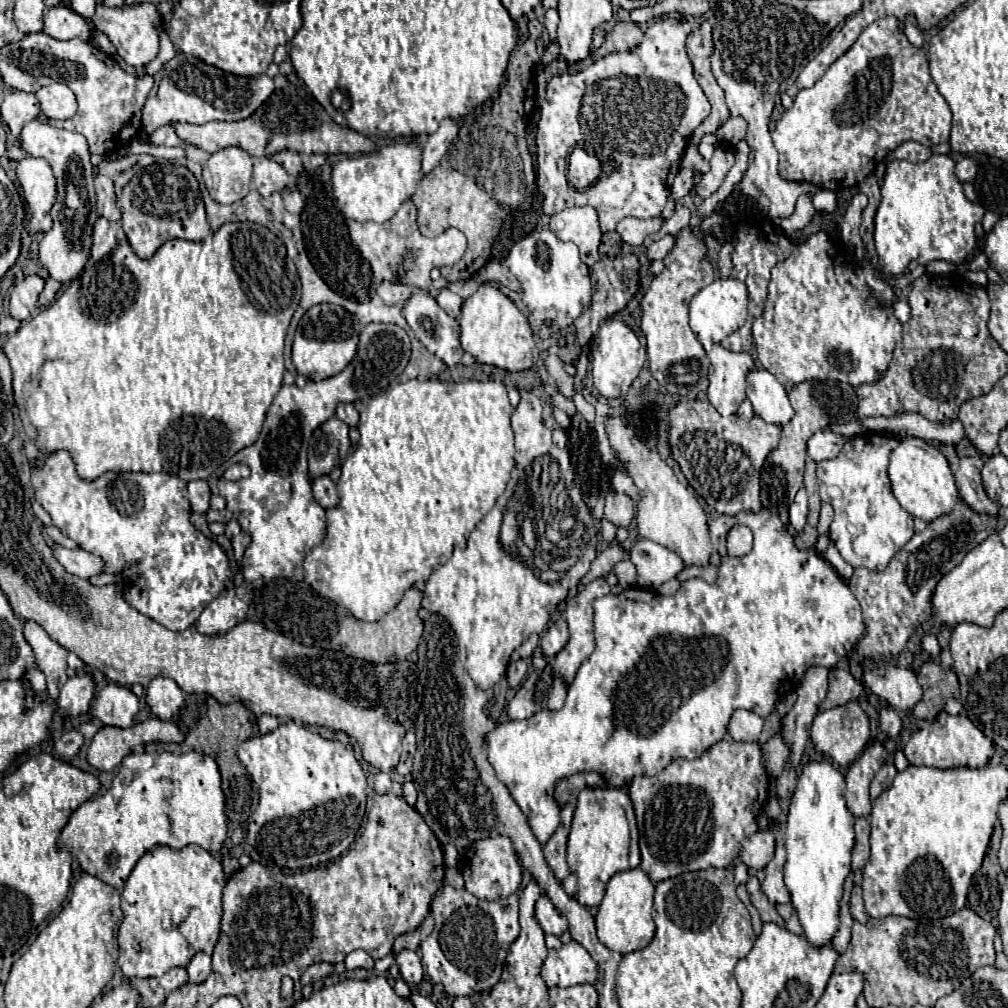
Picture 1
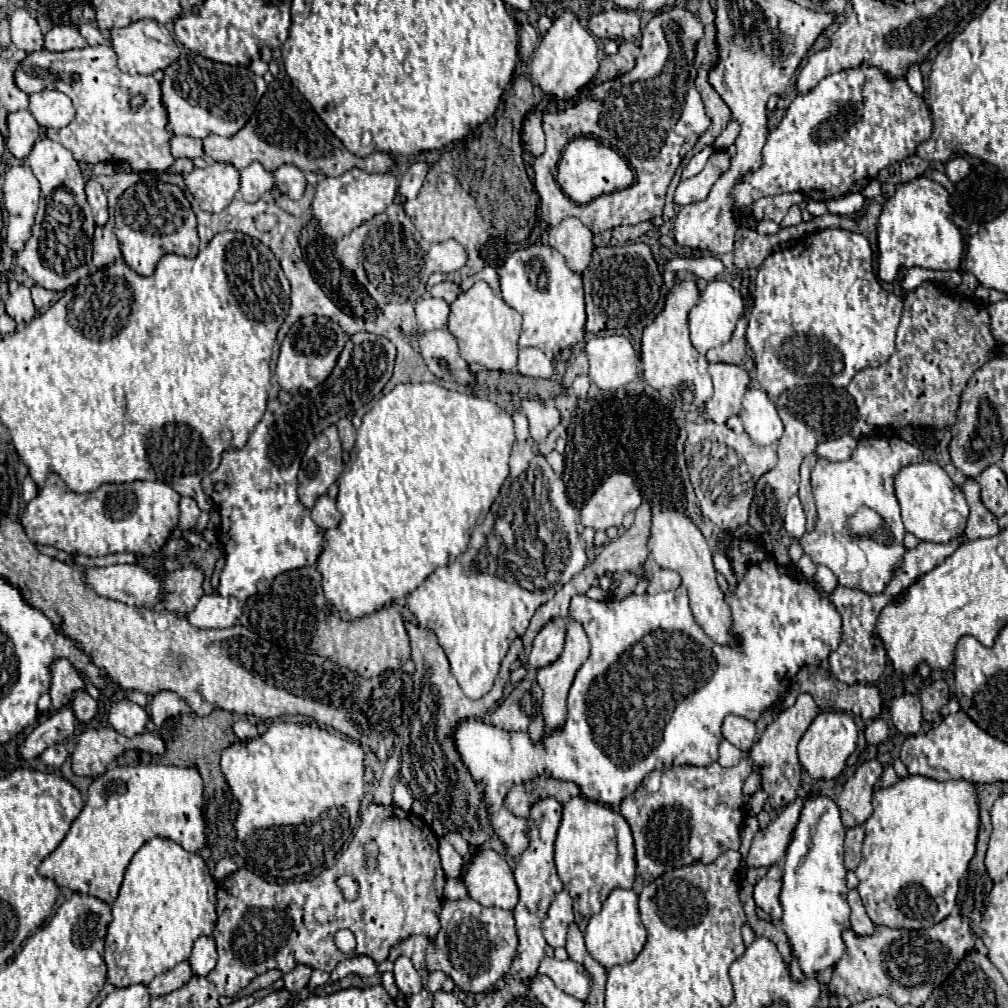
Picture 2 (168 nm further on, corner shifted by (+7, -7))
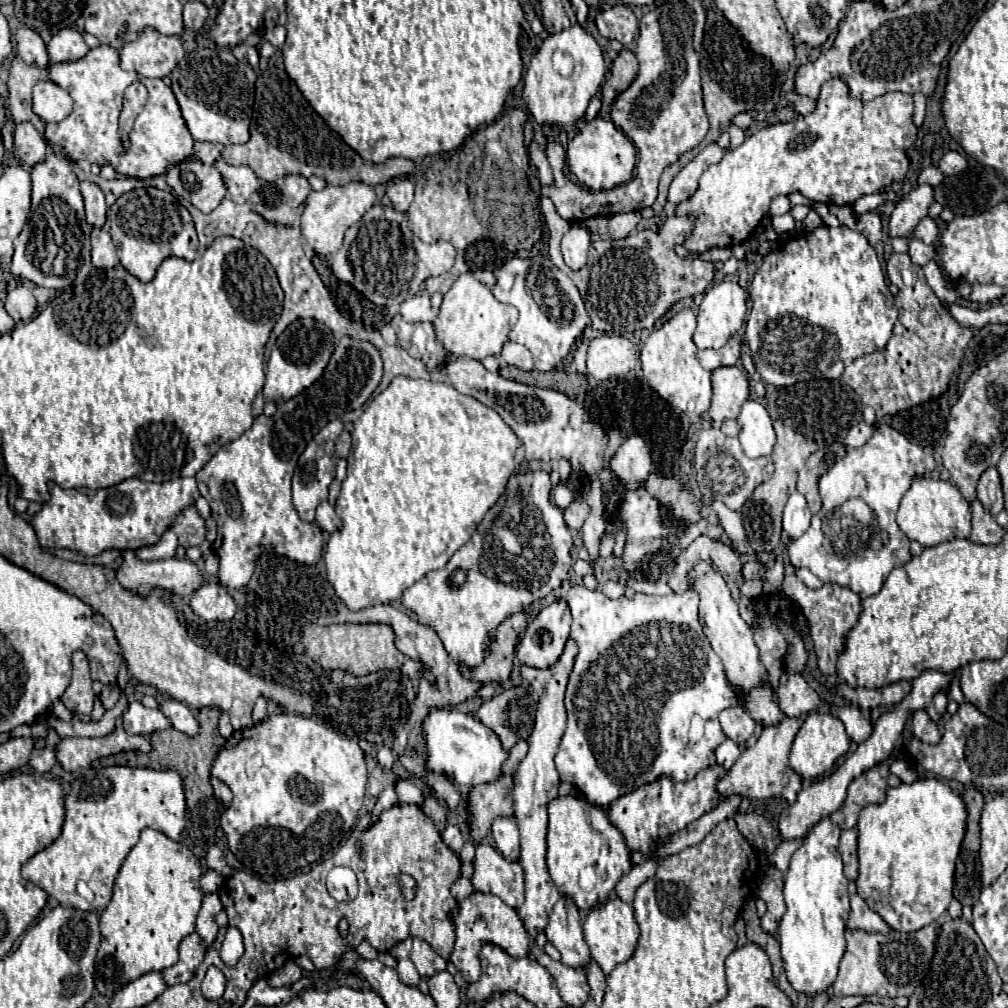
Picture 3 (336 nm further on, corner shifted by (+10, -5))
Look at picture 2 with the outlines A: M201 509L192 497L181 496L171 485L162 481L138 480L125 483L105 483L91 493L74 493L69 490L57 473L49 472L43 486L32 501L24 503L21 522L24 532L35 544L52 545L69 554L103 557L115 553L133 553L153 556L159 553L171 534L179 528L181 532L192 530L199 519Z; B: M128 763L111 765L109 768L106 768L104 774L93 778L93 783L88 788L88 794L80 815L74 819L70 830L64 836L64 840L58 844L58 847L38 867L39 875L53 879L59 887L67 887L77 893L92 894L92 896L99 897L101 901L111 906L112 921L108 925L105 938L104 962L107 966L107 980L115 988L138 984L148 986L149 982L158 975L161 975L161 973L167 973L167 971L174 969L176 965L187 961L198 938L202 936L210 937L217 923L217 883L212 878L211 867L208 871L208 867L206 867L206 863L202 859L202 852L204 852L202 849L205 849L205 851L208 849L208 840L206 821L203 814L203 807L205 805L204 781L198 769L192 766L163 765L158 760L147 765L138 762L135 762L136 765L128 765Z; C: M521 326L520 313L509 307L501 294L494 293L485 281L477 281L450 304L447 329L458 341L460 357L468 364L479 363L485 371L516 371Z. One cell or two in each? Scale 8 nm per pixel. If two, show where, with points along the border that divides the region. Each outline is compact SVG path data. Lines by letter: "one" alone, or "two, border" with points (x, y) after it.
A: two, border (181, 496), (178, 504), (179, 516), (177, 527)
B: two, border (201, 853), (188, 851), (168, 838), (151, 838), (131, 857), (111, 905)
C: one

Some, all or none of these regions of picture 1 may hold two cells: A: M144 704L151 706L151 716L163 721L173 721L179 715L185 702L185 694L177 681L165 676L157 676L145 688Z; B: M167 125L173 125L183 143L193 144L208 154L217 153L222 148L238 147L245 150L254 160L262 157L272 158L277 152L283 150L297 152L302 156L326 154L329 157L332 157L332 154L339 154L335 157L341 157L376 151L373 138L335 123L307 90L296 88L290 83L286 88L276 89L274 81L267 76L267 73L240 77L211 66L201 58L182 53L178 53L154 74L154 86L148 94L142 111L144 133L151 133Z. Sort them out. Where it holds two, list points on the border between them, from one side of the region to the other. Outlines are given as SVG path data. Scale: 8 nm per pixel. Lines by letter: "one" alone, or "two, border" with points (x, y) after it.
A: one
B: two, border (276, 89), (257, 109), (242, 119), (212, 120), (200, 124), (176, 121), (171, 124)

